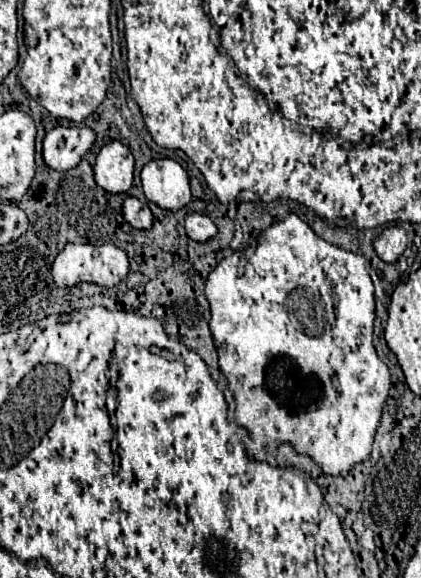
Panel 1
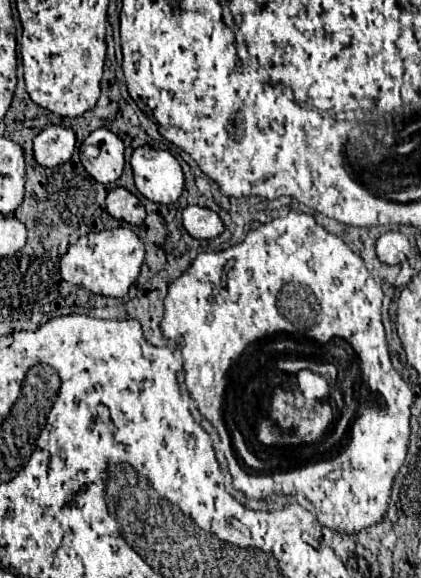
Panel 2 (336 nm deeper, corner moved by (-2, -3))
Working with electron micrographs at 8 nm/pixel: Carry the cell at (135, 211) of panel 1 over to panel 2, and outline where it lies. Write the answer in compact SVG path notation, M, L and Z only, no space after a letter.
M116 187L108 193L106 197L106 211L120 219L120 221L126 221L126 223L132 223L132 225L140 225L146 217L146 211L144 207L140 205L138 197L132 195L128 189L124 187Z

